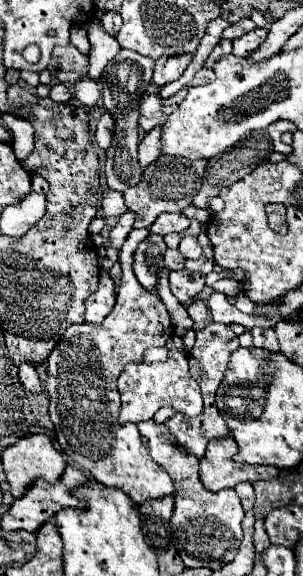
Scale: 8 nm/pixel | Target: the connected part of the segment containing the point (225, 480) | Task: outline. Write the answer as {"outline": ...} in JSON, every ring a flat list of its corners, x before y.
{"outline":[[223,437,207,445,207,453,201,461,201,483,205,485,205,489,221,491,221,489,231,489,243,481,247,483,261,479,269,481,285,473,277,467,237,463,233,461,235,453,237,453,237,443,233,437]]}

